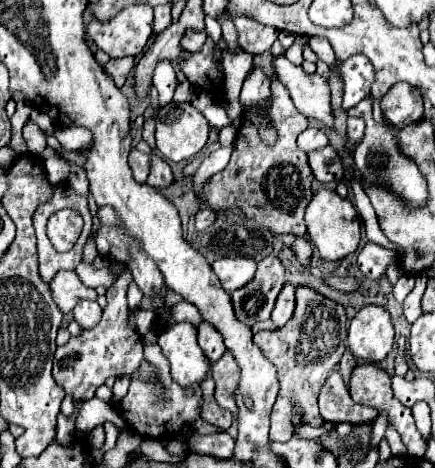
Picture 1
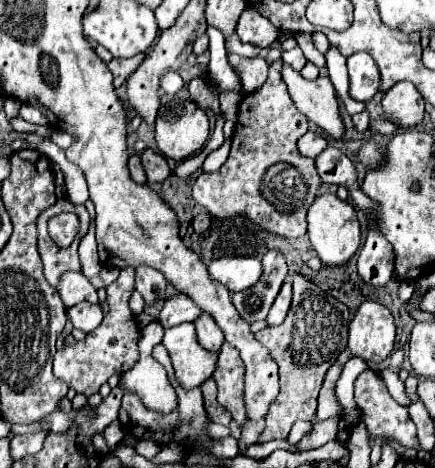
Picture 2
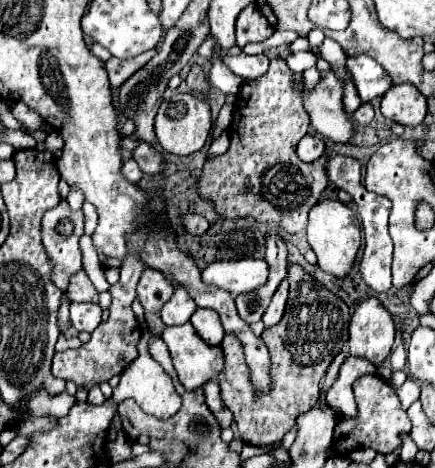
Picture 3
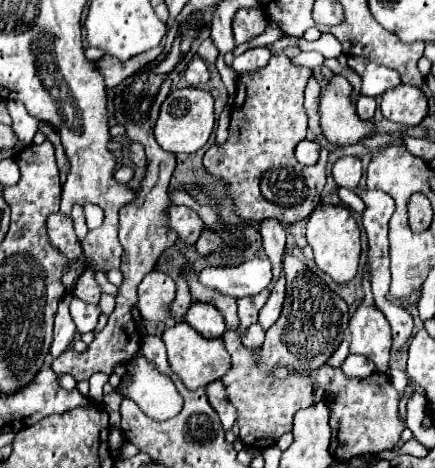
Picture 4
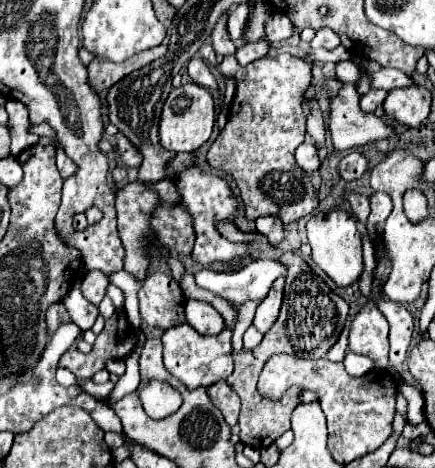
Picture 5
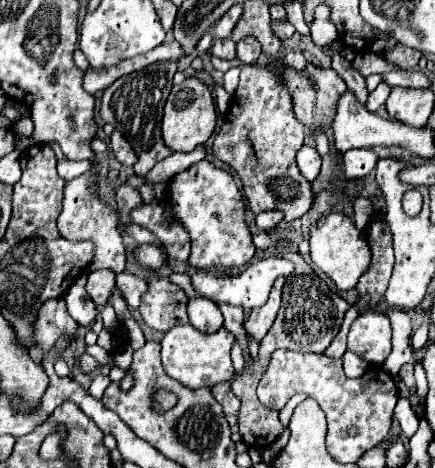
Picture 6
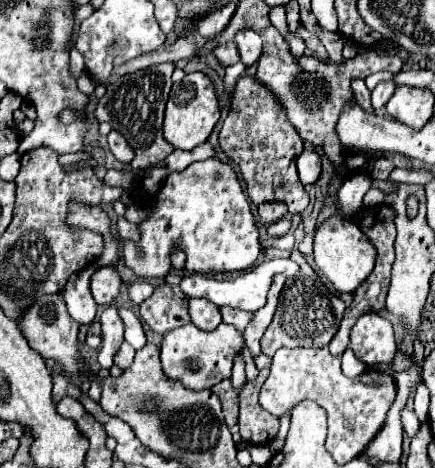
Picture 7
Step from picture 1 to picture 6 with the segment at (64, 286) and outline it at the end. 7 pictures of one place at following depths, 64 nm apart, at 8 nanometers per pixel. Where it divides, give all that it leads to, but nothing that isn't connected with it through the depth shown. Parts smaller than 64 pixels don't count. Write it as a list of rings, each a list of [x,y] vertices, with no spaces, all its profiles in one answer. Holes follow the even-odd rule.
[[[92,270],[90,272],[88,282],[86,282],[86,290],[96,306],[108,304],[114,288],[116,288],[116,274],[114,272],[108,272],[108,270]]]

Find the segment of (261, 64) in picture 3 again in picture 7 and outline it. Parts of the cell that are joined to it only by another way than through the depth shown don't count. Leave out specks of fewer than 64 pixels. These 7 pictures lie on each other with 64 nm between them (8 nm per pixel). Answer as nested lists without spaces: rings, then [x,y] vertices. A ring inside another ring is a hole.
[[[244,28],[236,34],[236,44],[240,50],[240,58],[246,66],[252,66],[258,62],[260,54],[262,54],[262,38],[260,34],[252,32],[250,28]]]

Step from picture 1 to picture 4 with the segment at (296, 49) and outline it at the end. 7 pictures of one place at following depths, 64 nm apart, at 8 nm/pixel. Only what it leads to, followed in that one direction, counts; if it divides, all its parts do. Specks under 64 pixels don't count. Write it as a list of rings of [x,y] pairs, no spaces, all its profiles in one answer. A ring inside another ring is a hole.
[[[316,51],[300,52],[296,58],[292,58],[294,64],[298,66],[306,66],[306,68],[314,69],[316,66],[323,65],[325,58]]]

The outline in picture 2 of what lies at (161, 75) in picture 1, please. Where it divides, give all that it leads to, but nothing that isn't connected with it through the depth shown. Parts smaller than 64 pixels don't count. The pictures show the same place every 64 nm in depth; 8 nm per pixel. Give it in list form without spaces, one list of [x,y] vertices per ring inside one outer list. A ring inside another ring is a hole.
[[[166,72],[166,74],[162,76],[162,80],[160,80],[160,88],[162,88],[162,92],[168,94],[168,96],[180,92],[182,86],[184,86],[184,80],[180,78],[178,72]]]

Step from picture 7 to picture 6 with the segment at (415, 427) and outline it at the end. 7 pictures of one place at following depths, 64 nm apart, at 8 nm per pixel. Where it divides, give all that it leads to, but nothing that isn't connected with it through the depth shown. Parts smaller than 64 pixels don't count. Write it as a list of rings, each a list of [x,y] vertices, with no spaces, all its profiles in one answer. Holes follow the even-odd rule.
[[[399,398],[394,410],[394,418],[400,422],[402,432],[410,438],[418,430],[418,416],[414,414],[410,402],[406,398]]]

